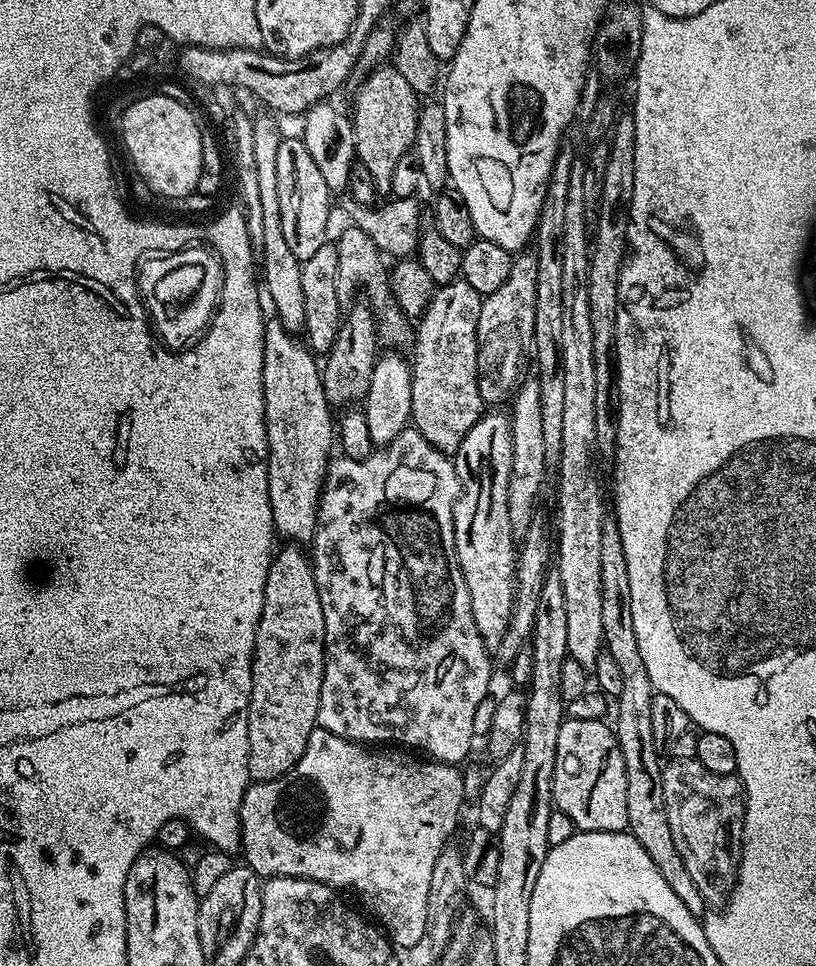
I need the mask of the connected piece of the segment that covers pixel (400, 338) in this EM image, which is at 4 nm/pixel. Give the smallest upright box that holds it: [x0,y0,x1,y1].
[335,226,410,346]

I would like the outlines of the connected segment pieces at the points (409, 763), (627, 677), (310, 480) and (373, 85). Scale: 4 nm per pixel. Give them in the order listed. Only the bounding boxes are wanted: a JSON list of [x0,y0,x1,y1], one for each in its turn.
[[240,727,464,950],[603,622,706,918],[262,318,334,546],[350,66,422,190]]

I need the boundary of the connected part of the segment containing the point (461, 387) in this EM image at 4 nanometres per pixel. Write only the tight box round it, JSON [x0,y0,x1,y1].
[410,278,486,454]

